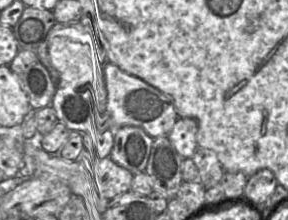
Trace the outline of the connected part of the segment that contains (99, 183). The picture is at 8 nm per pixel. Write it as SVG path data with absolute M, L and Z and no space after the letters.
M81 151L77 160L92 173L98 193L105 199L115 199L130 191L132 173L116 165L108 157L97 158L94 153Z

